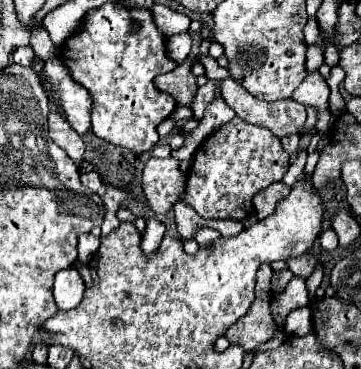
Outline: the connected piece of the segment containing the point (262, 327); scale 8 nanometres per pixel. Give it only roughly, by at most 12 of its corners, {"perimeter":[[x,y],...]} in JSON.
{"perimeter":[[273,269],[257,271],[255,301],[225,331],[231,345],[251,351],[273,337],[269,323],[269,279]]}

